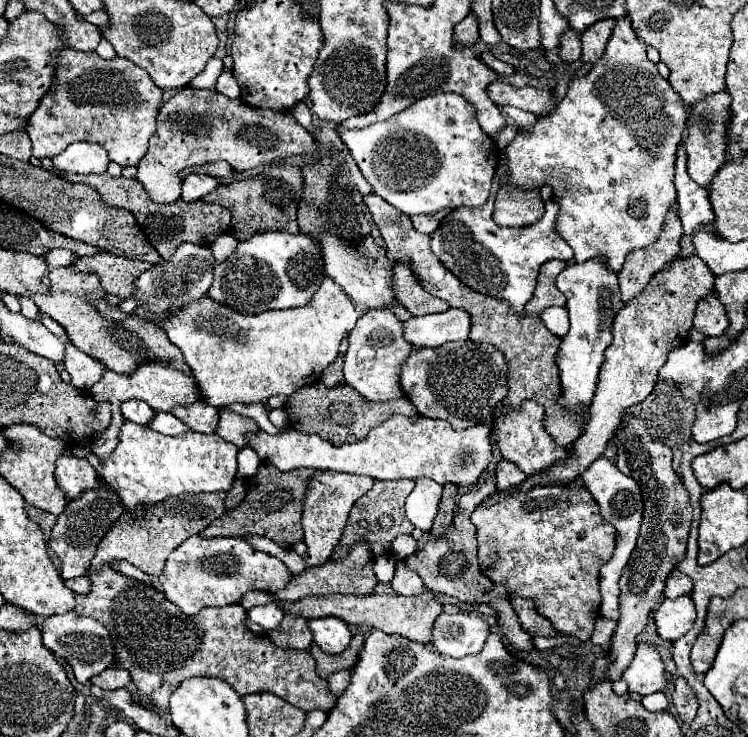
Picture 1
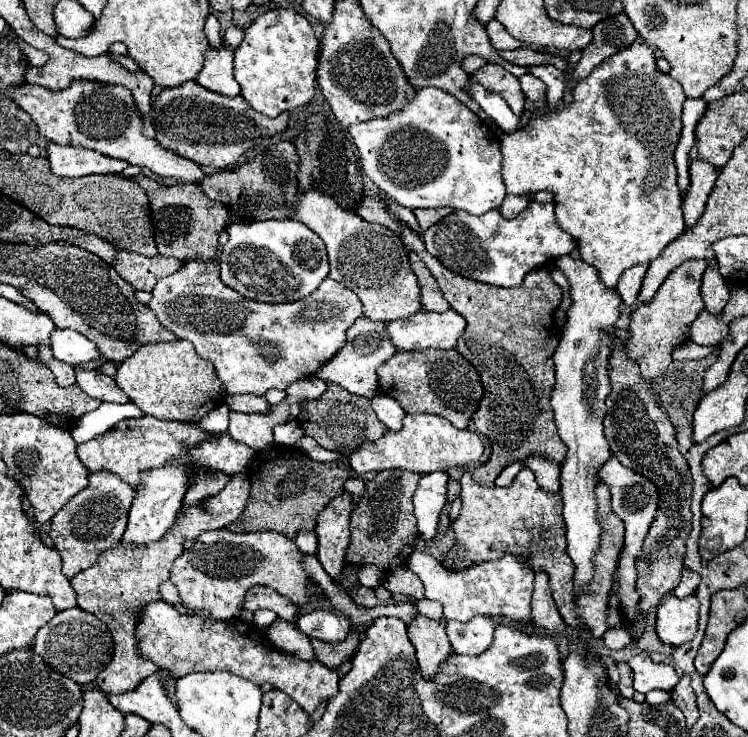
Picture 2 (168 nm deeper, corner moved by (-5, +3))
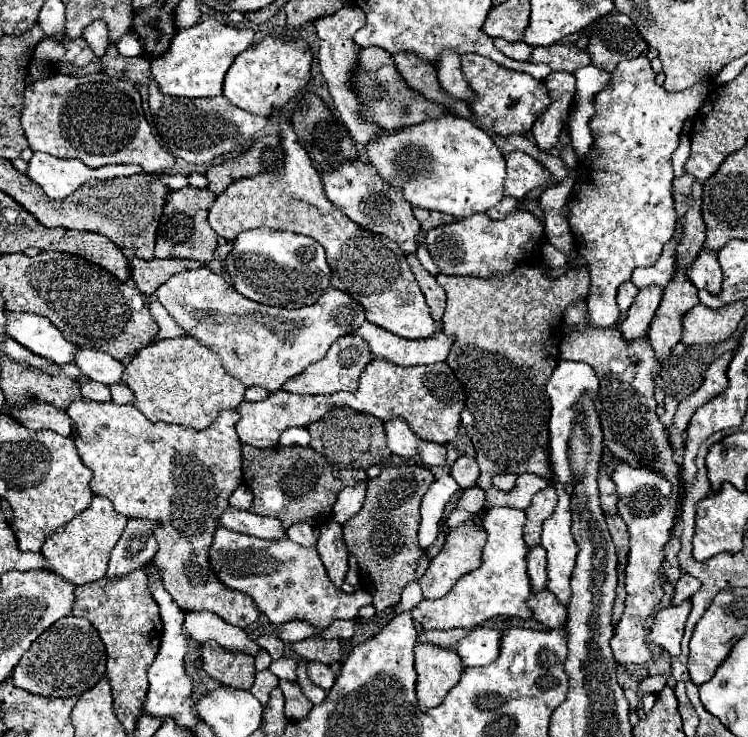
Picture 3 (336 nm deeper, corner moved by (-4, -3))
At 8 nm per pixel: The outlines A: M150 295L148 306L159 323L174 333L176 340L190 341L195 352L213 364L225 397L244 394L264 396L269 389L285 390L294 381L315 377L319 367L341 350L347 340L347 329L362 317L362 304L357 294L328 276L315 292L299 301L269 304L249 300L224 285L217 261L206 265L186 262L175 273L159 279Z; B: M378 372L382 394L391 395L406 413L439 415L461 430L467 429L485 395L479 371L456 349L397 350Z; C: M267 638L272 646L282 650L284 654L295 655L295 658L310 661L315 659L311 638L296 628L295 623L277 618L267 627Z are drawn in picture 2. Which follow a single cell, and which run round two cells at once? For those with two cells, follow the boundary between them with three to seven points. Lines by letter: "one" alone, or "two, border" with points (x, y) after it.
A: one
B: one
C: one

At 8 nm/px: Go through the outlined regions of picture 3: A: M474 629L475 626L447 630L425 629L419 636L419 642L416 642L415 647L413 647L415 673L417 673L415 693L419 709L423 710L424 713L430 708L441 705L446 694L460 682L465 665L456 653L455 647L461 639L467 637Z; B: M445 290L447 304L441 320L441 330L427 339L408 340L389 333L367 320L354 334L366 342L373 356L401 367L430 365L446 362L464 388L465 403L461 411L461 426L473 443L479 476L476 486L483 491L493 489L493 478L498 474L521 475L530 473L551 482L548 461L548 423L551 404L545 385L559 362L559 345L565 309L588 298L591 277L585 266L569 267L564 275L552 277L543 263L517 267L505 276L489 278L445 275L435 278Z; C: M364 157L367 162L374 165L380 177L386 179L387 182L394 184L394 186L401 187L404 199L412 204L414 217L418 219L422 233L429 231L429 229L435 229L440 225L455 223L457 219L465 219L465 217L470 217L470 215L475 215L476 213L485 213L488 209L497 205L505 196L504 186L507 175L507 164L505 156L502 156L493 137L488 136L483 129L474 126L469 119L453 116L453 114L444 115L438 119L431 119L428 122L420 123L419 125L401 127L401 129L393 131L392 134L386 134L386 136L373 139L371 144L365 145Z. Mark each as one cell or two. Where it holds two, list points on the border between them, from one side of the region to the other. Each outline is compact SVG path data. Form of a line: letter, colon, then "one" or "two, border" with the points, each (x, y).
A: two, border (419, 642), (431, 642), (454, 650)
B: two, border (440, 330), (453, 339), (445, 358), (446, 361)
C: two, border (413, 208), (417, 206), (445, 212), (452, 215), (456, 220)

